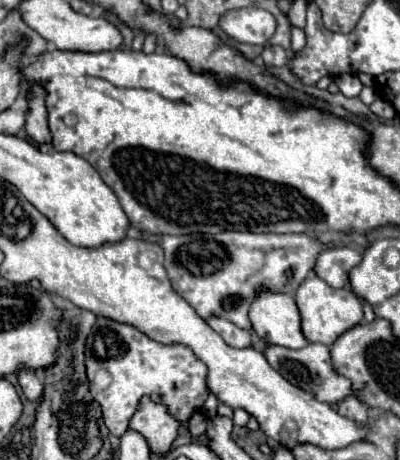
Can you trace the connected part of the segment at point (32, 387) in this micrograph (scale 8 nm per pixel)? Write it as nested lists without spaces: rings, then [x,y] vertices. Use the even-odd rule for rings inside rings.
[[[21,368],[17,372],[17,376],[19,376],[19,386],[21,386],[23,394],[27,396],[27,400],[37,402],[41,398],[41,394],[43,394],[43,380],[41,380],[41,376],[33,368]]]

